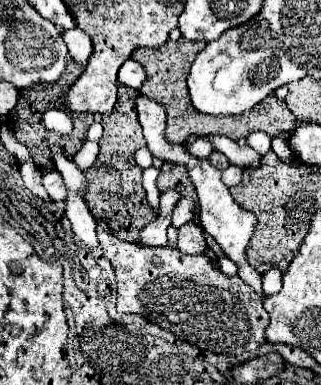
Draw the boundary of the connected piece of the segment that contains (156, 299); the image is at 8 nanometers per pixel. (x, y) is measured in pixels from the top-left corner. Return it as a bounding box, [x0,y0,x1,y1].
[99,230,269,354]

